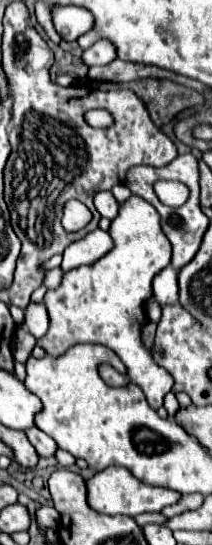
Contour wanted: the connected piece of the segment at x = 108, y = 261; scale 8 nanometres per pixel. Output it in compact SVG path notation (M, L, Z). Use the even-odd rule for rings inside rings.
M136 195L120 205L118 217L110 221L108 233L114 241L110 253L96 263L64 273L60 287L46 293L44 305L50 315L50 329L38 345L44 347L50 357L60 357L78 343L98 343L112 349L126 365L126 373L108 377L108 385L122 387L134 383L144 391L150 407L160 409L174 381L166 369L150 361L150 353L140 341L140 329L146 323L144 301L152 297L152 279L170 265L170 243L160 229L154 207Z

